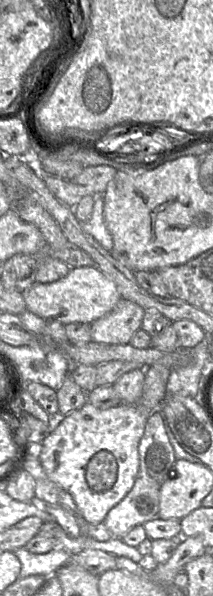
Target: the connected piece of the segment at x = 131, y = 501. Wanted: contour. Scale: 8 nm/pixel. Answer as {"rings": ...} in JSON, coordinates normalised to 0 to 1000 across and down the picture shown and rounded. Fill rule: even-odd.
{"rings":[[[648,799],[606,827],[498,864],[484,878],[535,903],[573,903],[643,881],[746,867],[756,812]]]}

